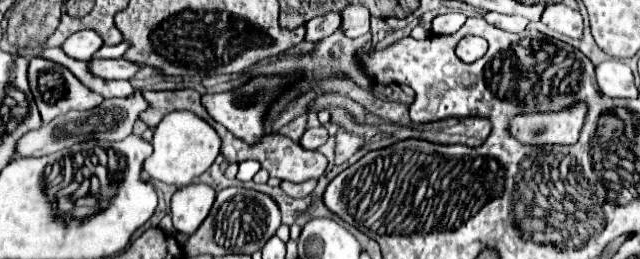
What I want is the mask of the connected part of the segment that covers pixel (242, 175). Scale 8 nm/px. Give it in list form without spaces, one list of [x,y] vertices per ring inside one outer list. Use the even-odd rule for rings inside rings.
[[[255,160],[241,162],[241,164],[239,164],[239,172],[237,172],[237,180],[239,180],[239,182],[247,182],[247,180],[251,180],[259,168],[261,168],[261,164],[255,162]]]

